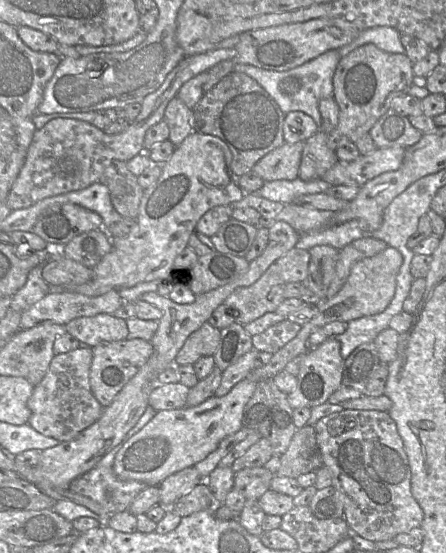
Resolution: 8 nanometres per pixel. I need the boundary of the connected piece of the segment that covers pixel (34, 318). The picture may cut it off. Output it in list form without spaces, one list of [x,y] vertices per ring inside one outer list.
[[[115,289],[95,297],[68,290],[51,290],[22,315],[21,329],[28,330],[45,323],[66,325],[79,317],[113,314],[124,303]]]

